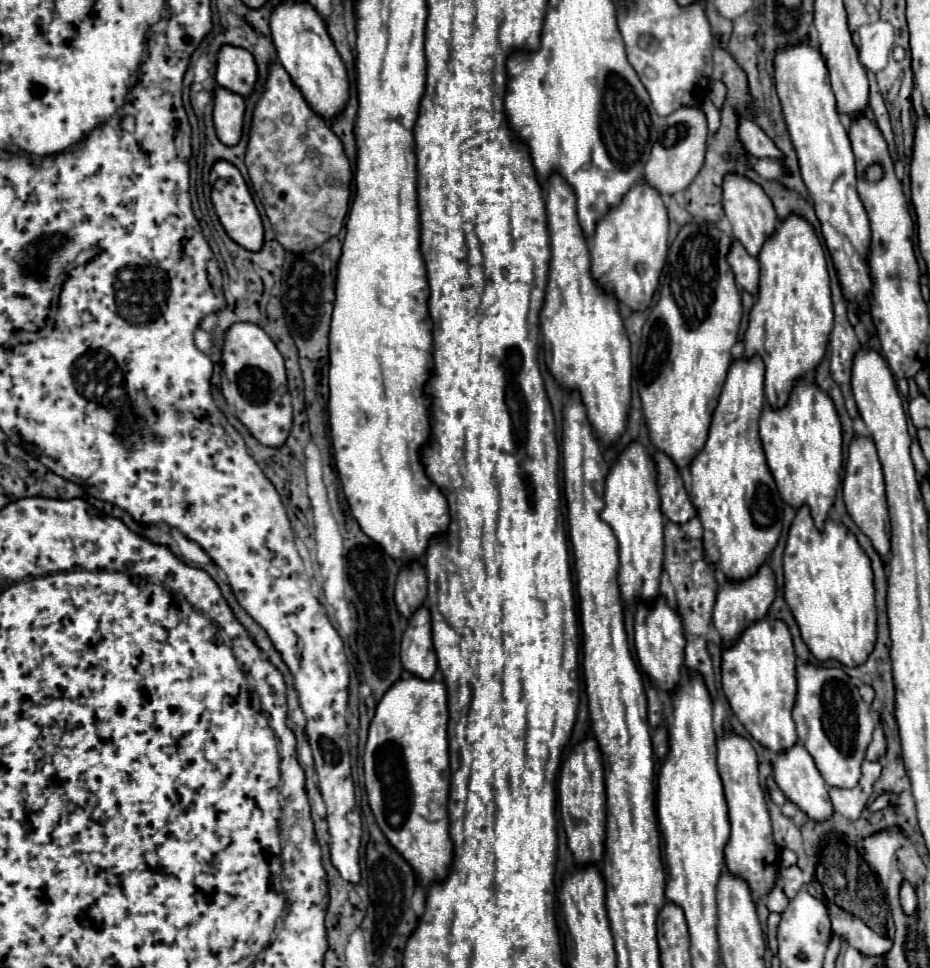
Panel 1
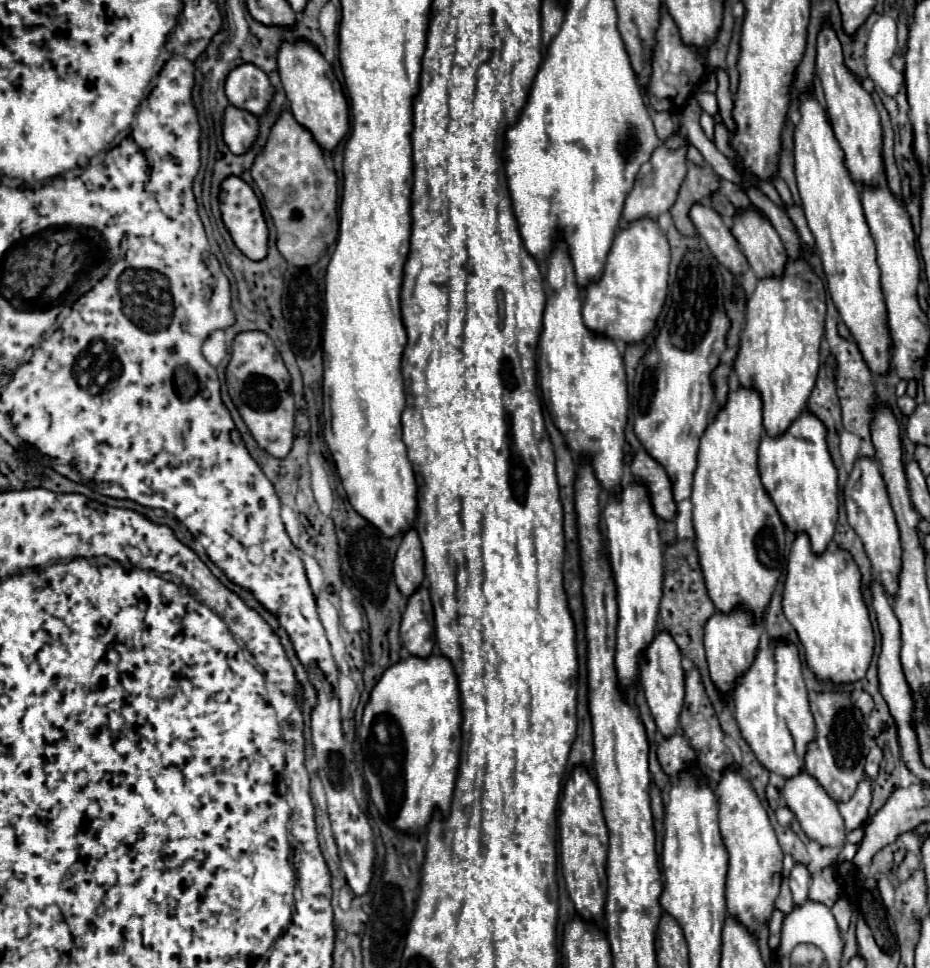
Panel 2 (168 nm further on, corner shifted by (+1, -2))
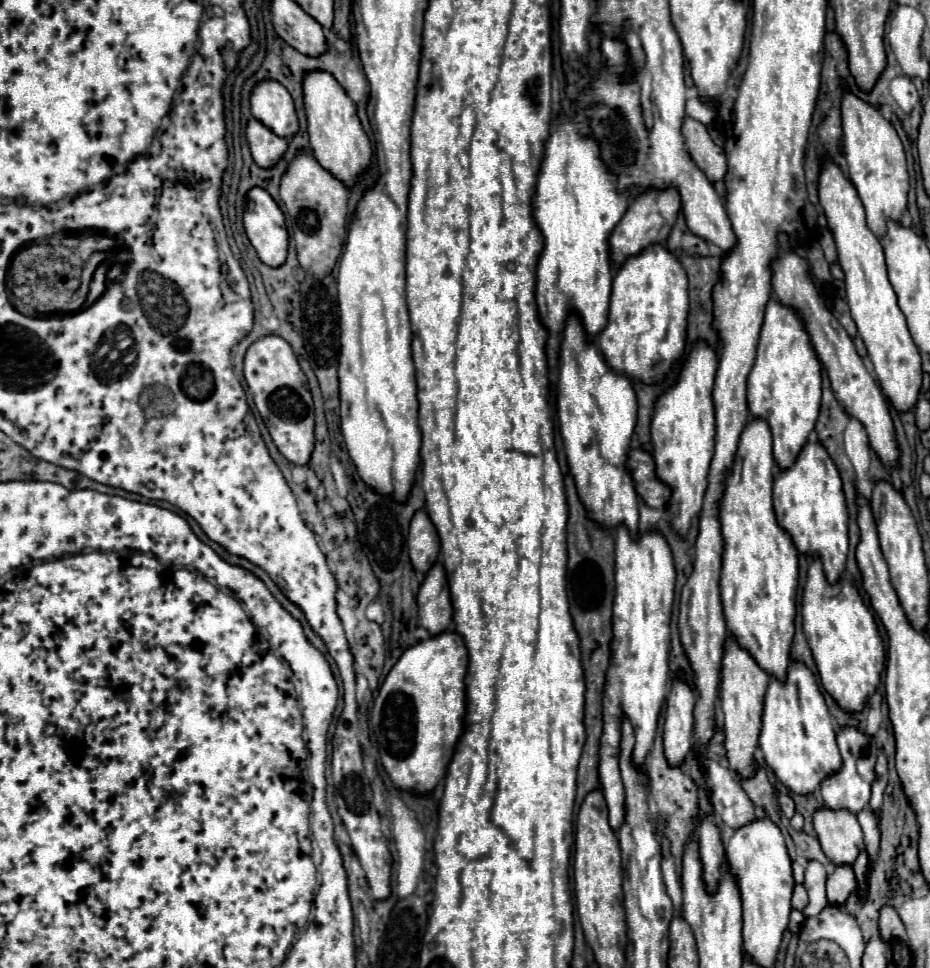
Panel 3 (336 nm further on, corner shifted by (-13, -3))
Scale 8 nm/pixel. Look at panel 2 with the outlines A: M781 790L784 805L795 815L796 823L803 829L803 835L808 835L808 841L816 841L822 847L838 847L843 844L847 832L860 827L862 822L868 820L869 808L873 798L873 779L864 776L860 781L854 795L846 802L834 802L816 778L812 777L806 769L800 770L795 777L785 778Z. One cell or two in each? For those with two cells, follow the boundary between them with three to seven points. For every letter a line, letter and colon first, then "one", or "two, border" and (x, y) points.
A: two, border (837, 802), (836, 806), (847, 831)

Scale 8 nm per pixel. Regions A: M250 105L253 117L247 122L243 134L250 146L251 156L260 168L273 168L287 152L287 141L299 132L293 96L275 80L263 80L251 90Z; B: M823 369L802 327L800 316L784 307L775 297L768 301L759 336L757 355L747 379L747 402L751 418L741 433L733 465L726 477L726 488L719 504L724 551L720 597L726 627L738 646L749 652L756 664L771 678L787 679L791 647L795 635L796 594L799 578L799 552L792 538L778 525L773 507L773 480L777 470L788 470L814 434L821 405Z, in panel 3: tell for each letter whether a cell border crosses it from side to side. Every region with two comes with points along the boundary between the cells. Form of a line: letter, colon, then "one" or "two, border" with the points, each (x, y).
A: two, border (253, 118), (270, 128), (287, 140)
B: two, border (751, 417), (763, 419), (771, 432), (772, 455), (776, 470)

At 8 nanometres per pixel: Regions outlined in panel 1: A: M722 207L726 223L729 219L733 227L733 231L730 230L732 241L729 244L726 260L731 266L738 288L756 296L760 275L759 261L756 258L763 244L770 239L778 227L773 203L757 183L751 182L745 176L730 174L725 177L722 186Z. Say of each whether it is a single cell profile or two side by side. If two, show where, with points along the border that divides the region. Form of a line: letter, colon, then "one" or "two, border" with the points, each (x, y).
A: two, border (732, 238), (734, 237), (755, 258)

